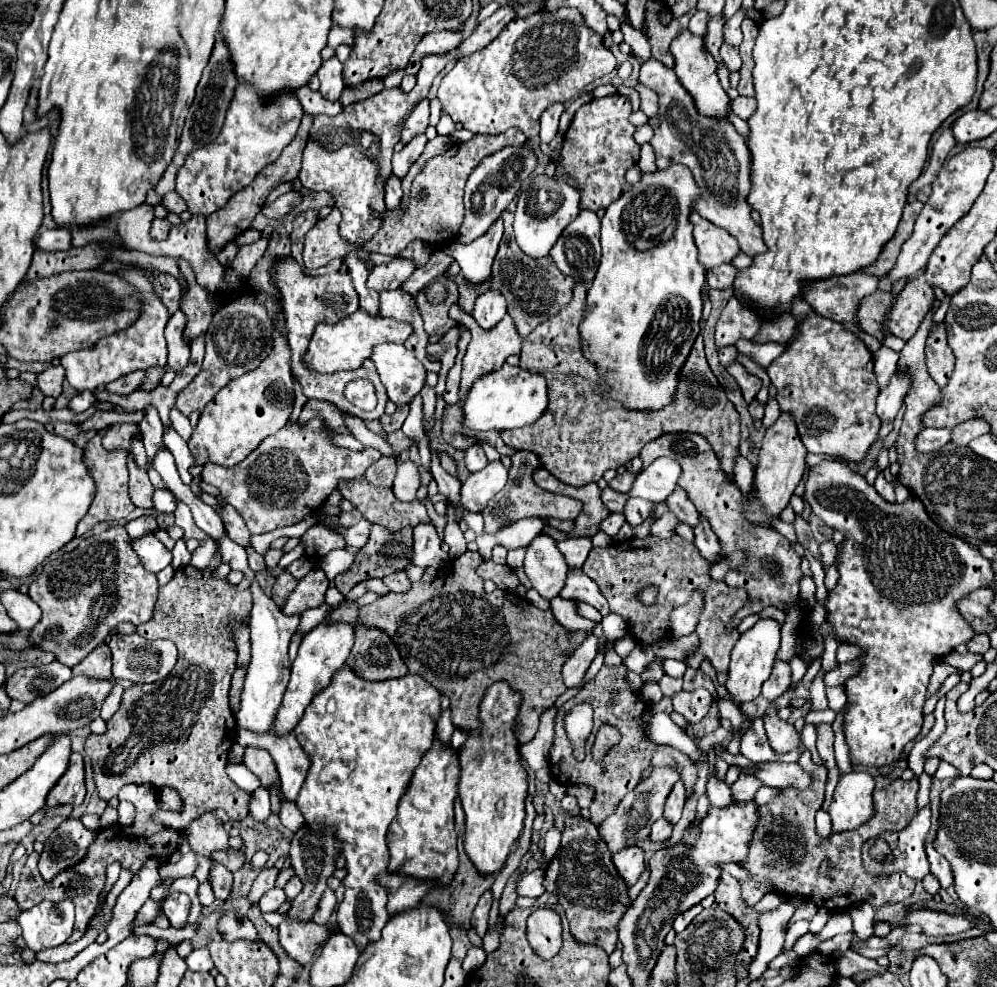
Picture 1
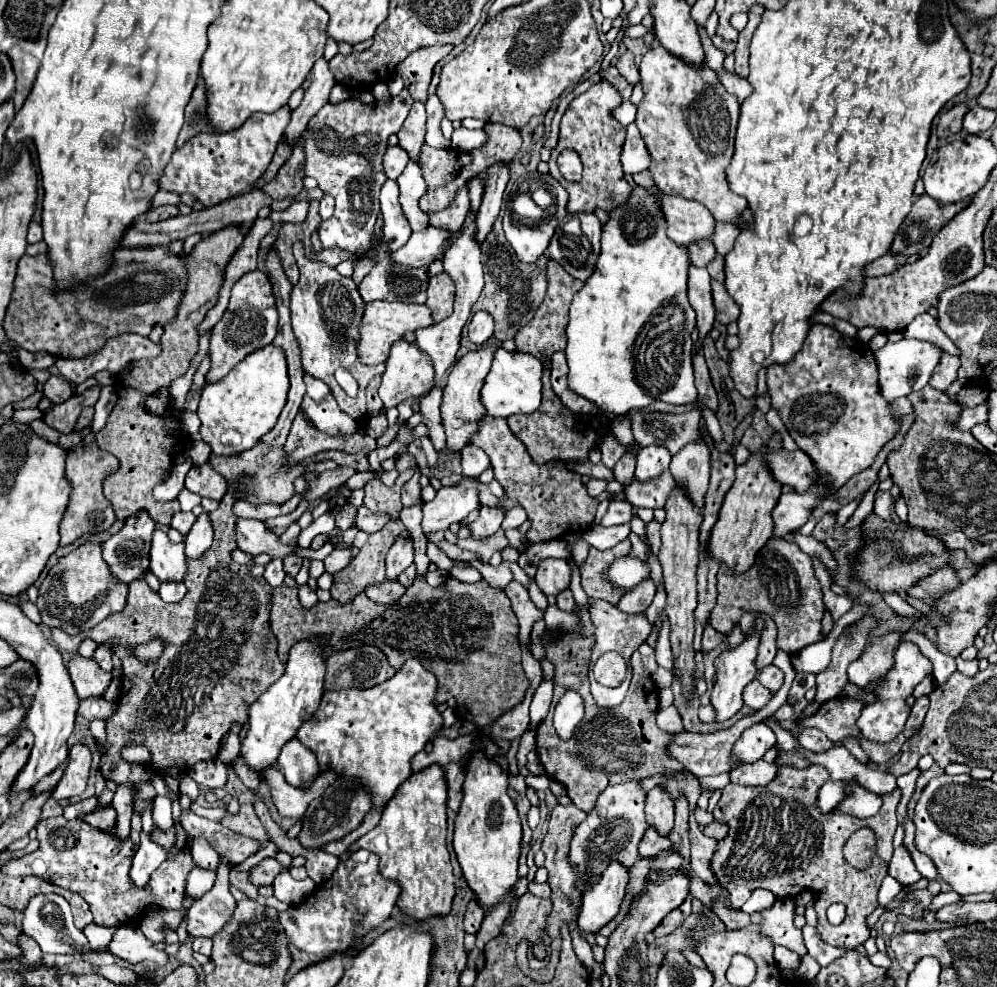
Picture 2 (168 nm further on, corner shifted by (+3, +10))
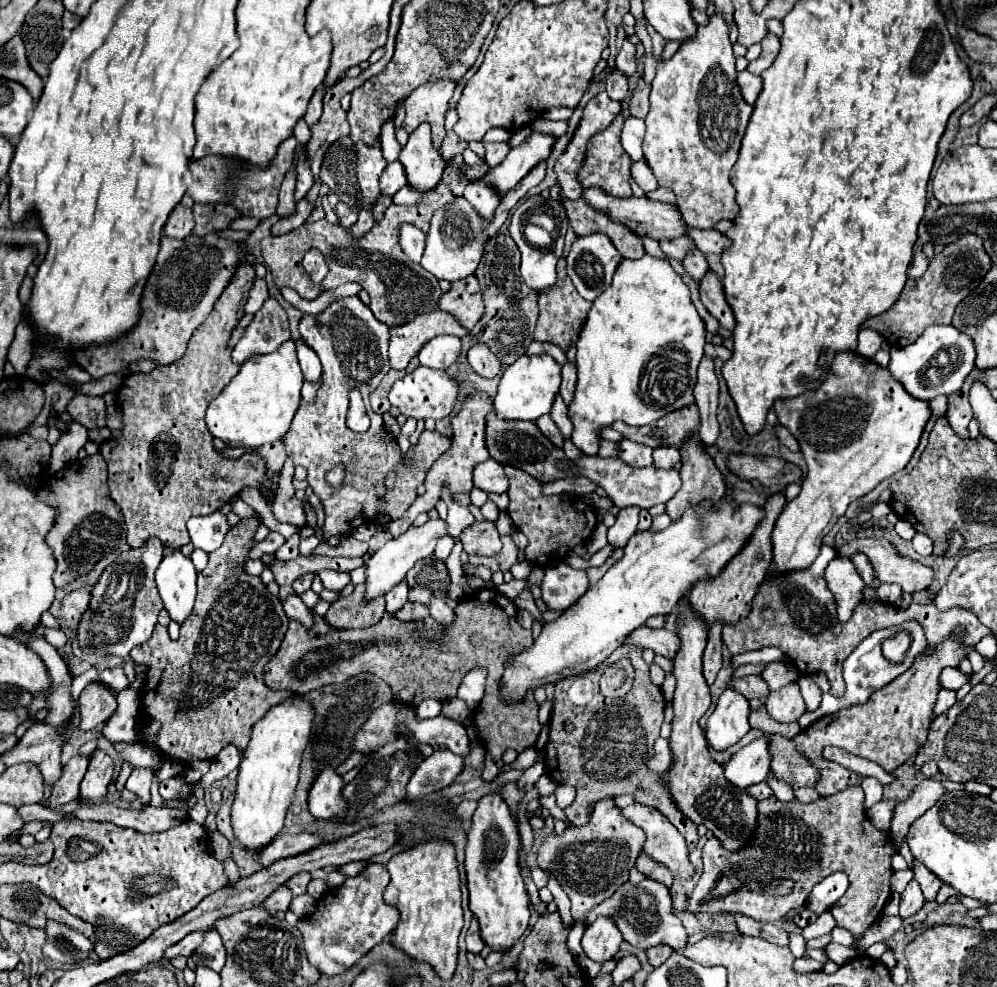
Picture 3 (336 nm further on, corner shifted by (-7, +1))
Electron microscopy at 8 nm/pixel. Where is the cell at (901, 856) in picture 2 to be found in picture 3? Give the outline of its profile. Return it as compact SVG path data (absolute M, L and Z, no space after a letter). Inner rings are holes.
M910 880L906 890L900 894L900 916L910 918L924 906L924 894L920 890L920 884L916 880Z

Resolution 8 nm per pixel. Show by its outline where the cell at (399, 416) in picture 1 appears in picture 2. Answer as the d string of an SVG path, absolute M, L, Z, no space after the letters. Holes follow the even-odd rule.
M386 409L384 413L370 417L367 425L366 432L374 438L380 437L382 433L388 428L389 424L387 423L386 418Z

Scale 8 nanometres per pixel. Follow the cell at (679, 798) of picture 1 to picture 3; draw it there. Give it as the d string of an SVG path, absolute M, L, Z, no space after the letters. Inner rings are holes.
M632 804L624 808L624 816L632 818L636 826L646 830L648 834L648 842L644 844L646 854L668 866L674 878L692 876L694 868L688 860L684 836L678 832L678 828L672 822L668 822L668 818L664 818L660 810L646 804Z

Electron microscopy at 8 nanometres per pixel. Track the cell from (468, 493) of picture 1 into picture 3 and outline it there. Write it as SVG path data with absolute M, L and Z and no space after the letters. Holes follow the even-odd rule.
M436 518L436 520L428 520L426 524L422 526L410 526L402 536L398 538L392 538L388 540L378 552L374 552L366 566L368 566L368 572L366 572L366 592L368 592L368 598L376 598L380 594L386 594L396 582L404 580L406 572L420 560L426 560L434 554L434 548L436 548L436 542L438 538L442 536L448 536L448 524L444 518Z

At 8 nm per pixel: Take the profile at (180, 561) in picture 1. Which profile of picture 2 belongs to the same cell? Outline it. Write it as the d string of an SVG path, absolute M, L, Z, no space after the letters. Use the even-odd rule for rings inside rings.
M162 583L158 595L166 603L178 603L186 595L186 585L184 583Z

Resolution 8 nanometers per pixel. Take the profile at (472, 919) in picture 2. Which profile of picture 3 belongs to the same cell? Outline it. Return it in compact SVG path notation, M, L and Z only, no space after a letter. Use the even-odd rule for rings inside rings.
M472 922L468 928L468 934L466 934L466 948L468 948L468 952L476 952L476 954L486 946L486 942L482 942L484 938L480 936L478 928L480 928L478 922Z

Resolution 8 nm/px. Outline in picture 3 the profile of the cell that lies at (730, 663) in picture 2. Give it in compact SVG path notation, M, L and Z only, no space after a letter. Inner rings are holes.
M726 688L706 724L706 738L710 746L714 750L726 750L728 746L736 744L750 730L748 716L750 704L744 694Z

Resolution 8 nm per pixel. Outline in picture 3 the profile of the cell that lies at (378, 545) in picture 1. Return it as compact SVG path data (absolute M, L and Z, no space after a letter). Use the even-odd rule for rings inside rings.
M366 582L358 584L352 594L330 606L324 620L334 628L368 628L386 612L384 596L366 600Z

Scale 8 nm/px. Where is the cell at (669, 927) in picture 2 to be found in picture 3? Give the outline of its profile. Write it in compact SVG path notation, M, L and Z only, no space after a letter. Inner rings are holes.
M662 944L662 946L654 946L654 948L650 948L648 950L648 962L652 962L652 964L656 964L656 966L660 966L670 954L672 954L674 950L668 946L668 944Z

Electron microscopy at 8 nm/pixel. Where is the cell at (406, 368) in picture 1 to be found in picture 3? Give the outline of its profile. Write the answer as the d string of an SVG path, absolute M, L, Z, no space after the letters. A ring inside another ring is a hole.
M420 364L414 372L406 374L404 378L400 378L392 386L392 390L388 394L388 400L390 400L390 404L394 408L400 410L400 414L404 414L408 418L438 420L438 418L444 418L444 416L448 416L452 412L456 396L458 396L458 384L446 372L434 370L434 368L428 368L428 366Z

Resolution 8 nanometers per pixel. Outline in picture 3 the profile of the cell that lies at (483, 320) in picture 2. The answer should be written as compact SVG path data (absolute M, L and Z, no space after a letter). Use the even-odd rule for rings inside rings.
M476 344L468 350L468 362L474 368L474 372L478 372L486 378L494 378L500 372L500 360L484 344Z

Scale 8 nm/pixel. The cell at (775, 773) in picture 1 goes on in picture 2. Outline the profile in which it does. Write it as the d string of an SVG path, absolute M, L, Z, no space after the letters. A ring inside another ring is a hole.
M778 651L778 655L774 657L774 665L776 665L776 667L780 667L780 669L784 671L786 679L784 679L781 689L776 695L774 695L774 697L772 697L764 708L755 712L753 715L743 717L740 721L736 721L732 727L722 729L722 731L716 731L716 733L708 733L708 735L696 735L696 733L688 733L688 731L674 733L674 735L672 735L672 743L666 747L666 749L668 749L668 753L670 753L676 761L680 761L680 763L684 765L684 769L686 769L686 771L690 771L690 773L692 773L692 775L696 775L696 777L718 775L718 773L726 773L726 771L730 771L730 769L738 767L736 763L732 763L732 761L730 761L730 751L732 751L732 747L734 747L736 739L740 737L740 733L742 733L746 727L752 727L752 725L762 722L763 718L771 717L775 711L787 703L786 701L790 685L792 685L794 677L796 677L796 671L794 671L792 661L790 661L790 653L786 653L786 651Z

